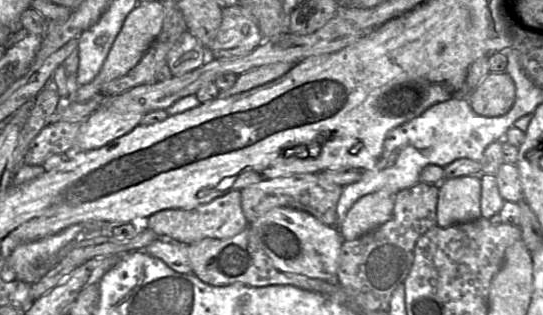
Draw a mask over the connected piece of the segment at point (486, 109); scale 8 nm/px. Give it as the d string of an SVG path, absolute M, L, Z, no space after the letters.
M490 72L469 94L468 100L474 112L480 116L505 115L515 101L514 82L506 72Z

